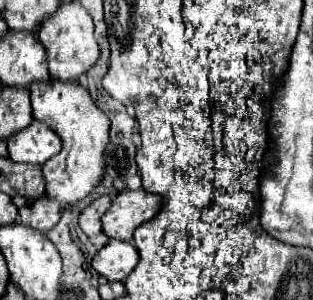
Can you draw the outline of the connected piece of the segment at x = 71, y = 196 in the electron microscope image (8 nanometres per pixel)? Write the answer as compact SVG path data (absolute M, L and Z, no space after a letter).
M49 76L49 82L31 84L31 108L33 118L49 124L63 142L61 152L43 164L43 176L47 180L47 196L59 200L65 208L67 204L85 198L103 178L109 118L95 106L87 88L79 80L57 80L55 76Z

